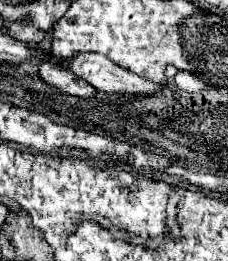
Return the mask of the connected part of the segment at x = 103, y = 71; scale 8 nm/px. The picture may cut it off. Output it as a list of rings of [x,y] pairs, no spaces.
[[[79,53],[73,59],[61,59],[61,67],[67,67],[71,73],[105,93],[153,95],[157,89],[163,87],[119,67],[101,53]]]

